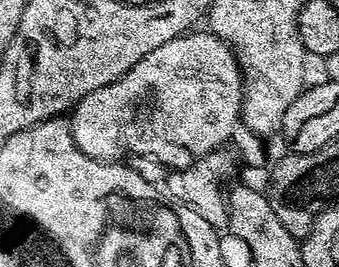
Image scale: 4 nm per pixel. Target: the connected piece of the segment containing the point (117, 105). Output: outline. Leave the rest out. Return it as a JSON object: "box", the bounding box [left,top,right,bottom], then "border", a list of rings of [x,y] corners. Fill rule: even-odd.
{"box":[68,30,243,160],"border":[[[190,30],[184,36],[171,38],[171,42],[163,42],[163,46],[151,50],[147,58],[135,62],[135,66],[127,74],[123,74],[115,82],[103,86],[99,90],[91,90],[74,104],[71,109],[71,117],[68,121],[69,129],[73,132],[73,141],[75,146],[87,158],[104,160],[113,158],[113,156],[122,151],[123,126],[127,122],[127,114],[139,104],[139,95],[137,88],[151,88],[151,95],[155,98],[157,105],[160,105],[160,113],[167,122],[169,133],[180,144],[184,144],[188,149],[192,149],[196,154],[214,153],[220,144],[225,144],[234,139],[235,133],[239,128],[241,118],[241,89],[243,87],[243,73],[238,57],[232,48],[221,40],[218,36],[213,35],[208,30]]]}

